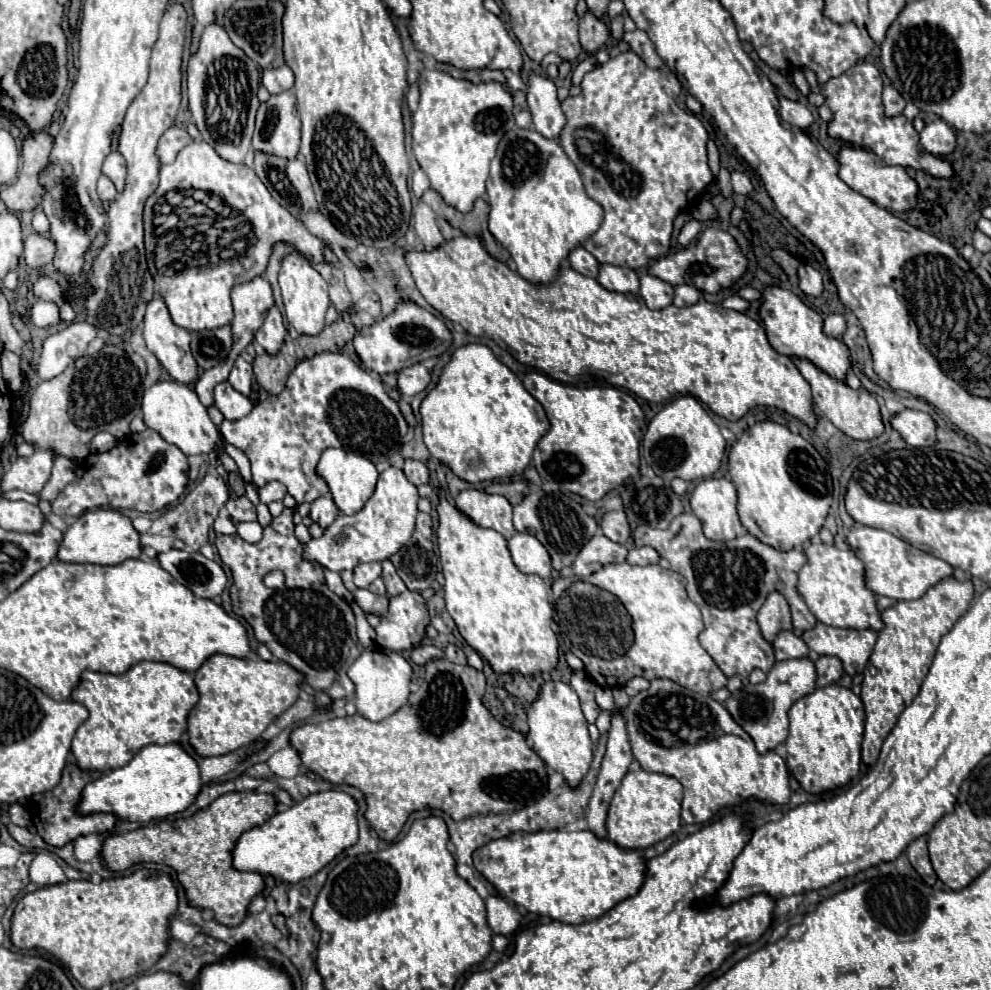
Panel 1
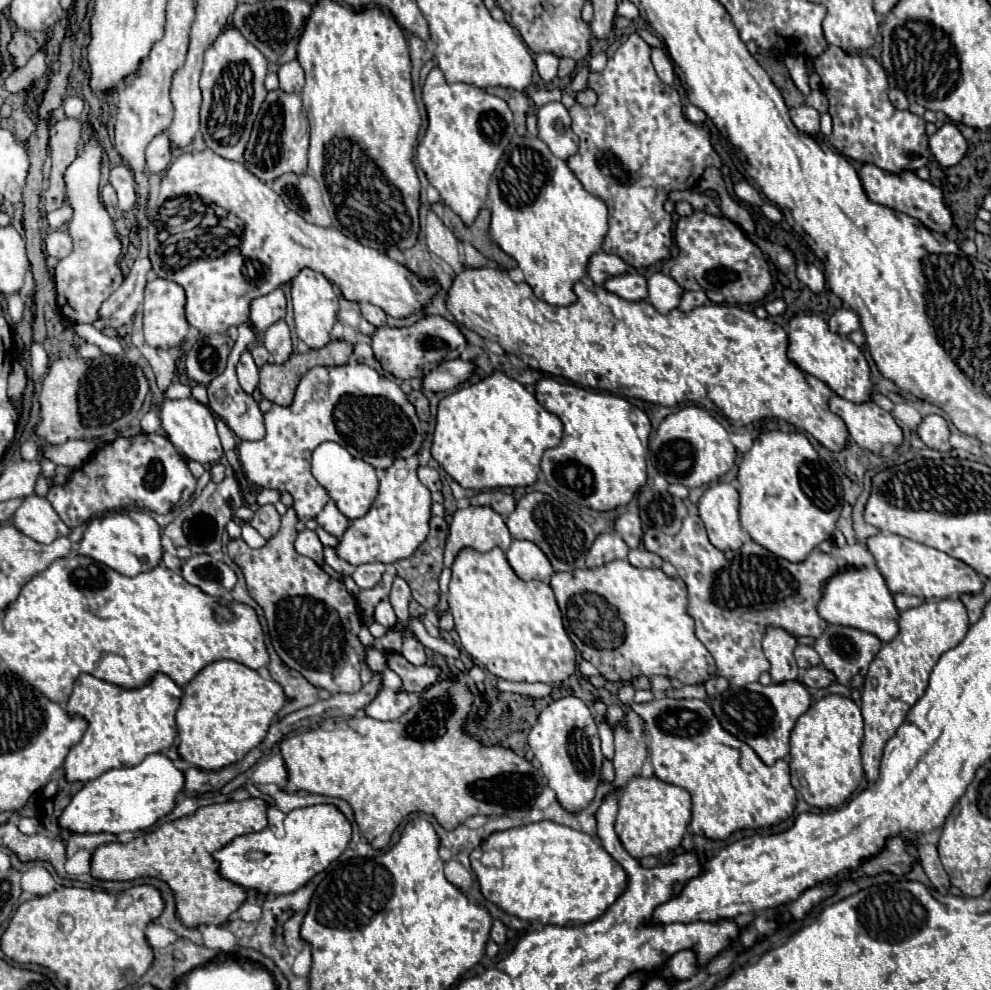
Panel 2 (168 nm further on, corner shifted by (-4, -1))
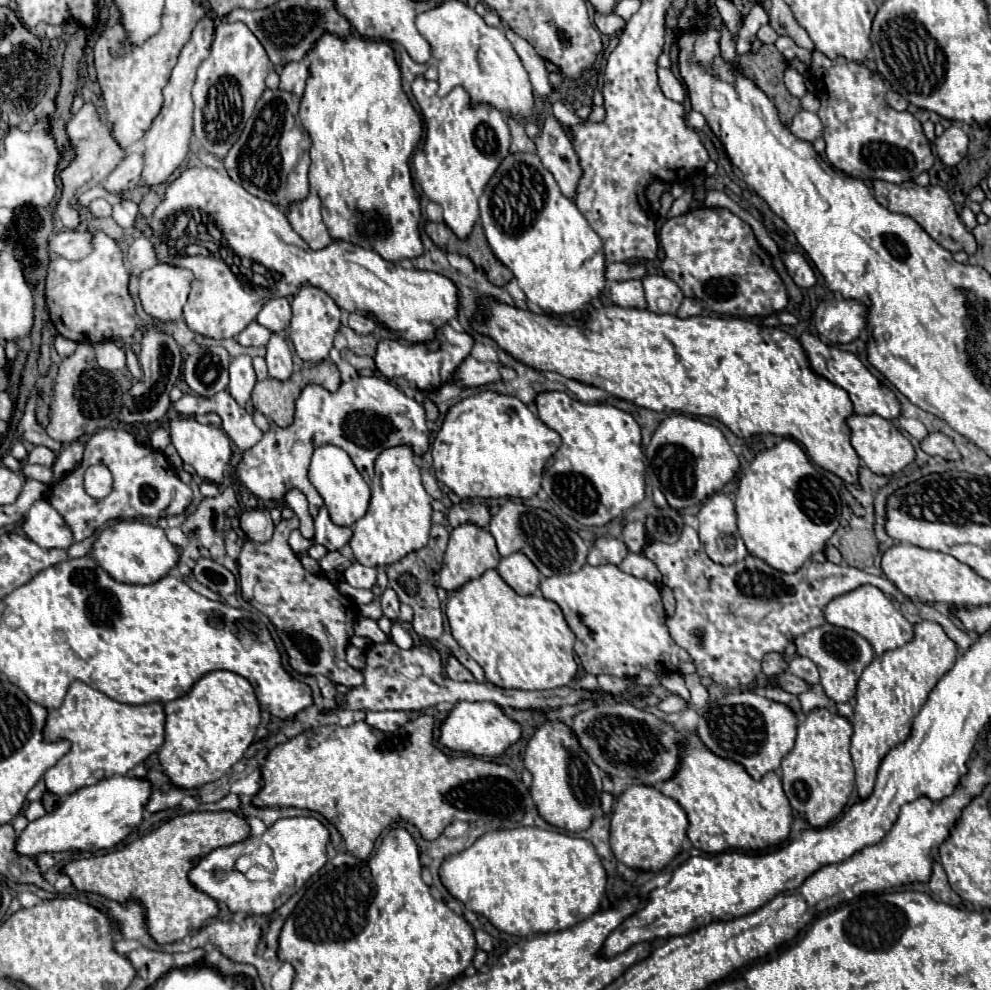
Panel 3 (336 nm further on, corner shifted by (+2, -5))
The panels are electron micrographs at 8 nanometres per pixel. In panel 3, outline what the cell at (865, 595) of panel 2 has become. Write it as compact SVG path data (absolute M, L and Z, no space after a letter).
M861 585L849 593L843 593L827 603L825 619L831 625L851 629L863 635L875 649L877 655L883 655L889 649L903 647L909 639L913 639L913 625L901 615L901 611L885 597L885 593L873 585Z

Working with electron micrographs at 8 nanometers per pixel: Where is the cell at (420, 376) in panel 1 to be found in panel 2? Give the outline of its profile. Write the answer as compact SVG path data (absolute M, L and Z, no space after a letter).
M465 359L445 361L445 363L437 365L423 379L423 389L429 389L429 391L449 391L449 389L455 389L459 383L469 381L473 371L475 371L473 361L465 361Z

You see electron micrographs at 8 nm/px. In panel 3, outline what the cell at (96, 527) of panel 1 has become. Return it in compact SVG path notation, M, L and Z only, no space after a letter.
M117 521L113 527L107 527L97 535L89 555L97 561L99 567L103 567L115 581L121 581L121 583L155 583L163 575L167 575L179 561L179 551L173 543L167 541L165 531L141 521Z

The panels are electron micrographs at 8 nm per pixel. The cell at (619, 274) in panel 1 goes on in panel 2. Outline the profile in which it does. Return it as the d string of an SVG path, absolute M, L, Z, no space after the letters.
M635 271L607 279L605 289L619 295L621 299L631 301L631 303L647 297L647 281L645 281L643 275L639 275Z

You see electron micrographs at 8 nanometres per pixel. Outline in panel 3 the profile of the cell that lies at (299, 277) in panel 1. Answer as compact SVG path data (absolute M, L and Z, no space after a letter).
M301 285L299 293L293 295L291 309L293 309L293 317L291 317L289 331L291 331L291 341L295 345L297 355L303 361L319 363L321 359L325 359L329 355L329 349L333 347L333 337L341 325L339 307L323 289L313 287L313 285Z

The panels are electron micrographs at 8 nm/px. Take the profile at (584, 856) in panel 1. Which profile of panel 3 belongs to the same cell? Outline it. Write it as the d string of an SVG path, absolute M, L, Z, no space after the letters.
M519 827L485 833L463 853L445 859L439 875L449 893L463 901L467 909L485 915L499 931L511 935L549 933L575 927L577 923L589 919L601 907L601 901L607 893L607 873L601 865L599 855L593 851L593 845L587 839L539 827Z

